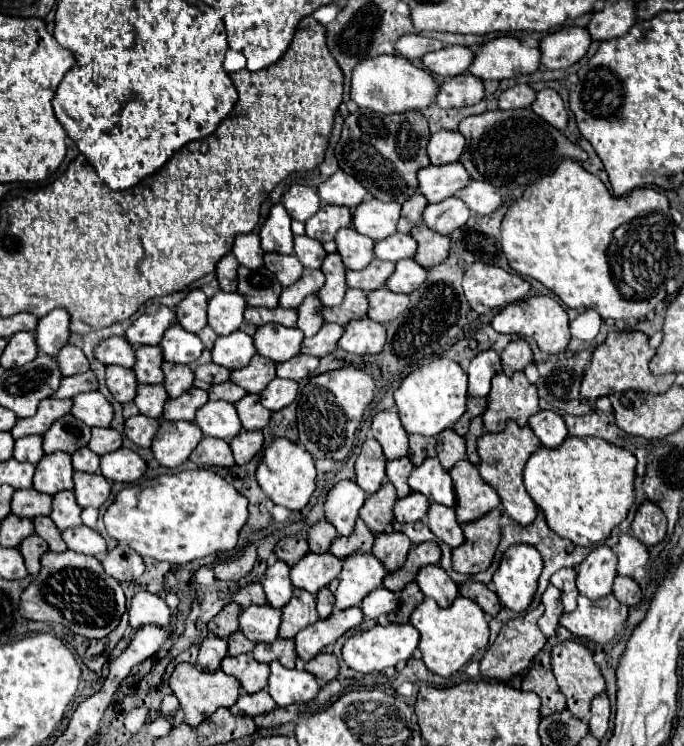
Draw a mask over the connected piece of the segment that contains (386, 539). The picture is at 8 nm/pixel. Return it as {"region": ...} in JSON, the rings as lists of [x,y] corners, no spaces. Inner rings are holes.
{"region":[[[382,532],[374,538],[372,554],[386,566],[388,572],[392,572],[392,570],[398,570],[404,564],[410,546],[412,544],[410,544],[410,538],[406,538],[406,534]]]}

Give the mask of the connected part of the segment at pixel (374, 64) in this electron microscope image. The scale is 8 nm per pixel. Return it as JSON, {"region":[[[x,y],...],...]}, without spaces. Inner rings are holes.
{"region":[[[382,54],[376,58],[368,58],[358,66],[354,66],[352,72],[350,98],[360,108],[370,108],[380,114],[424,110],[434,102],[436,96],[438,96],[438,84],[432,80],[432,74],[428,70],[416,68],[412,62],[396,54]]]}

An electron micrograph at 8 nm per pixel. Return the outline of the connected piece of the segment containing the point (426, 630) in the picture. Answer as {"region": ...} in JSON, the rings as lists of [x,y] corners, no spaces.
{"region":[[[458,596],[448,608],[440,608],[432,598],[424,598],[410,614],[410,624],[420,632],[420,652],[426,668],[440,676],[452,676],[474,654],[484,652],[488,646],[488,620],[482,608],[464,596]]]}

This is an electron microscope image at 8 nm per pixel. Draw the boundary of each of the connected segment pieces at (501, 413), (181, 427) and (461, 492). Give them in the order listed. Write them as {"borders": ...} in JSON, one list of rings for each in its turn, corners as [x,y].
{"borders":[[[[504,372],[496,374],[486,398],[488,406],[482,420],[488,432],[504,430],[506,420],[516,420],[518,426],[526,426],[530,414],[540,410],[536,386],[526,380],[524,372],[514,372],[512,376],[506,376]]],[[[160,422],[160,428],[152,440],[152,454],[158,464],[166,468],[178,468],[188,460],[190,452],[202,440],[202,432],[194,422]]],[[[468,460],[456,462],[450,468],[450,476],[456,492],[456,518],[460,524],[478,520],[500,504],[500,498],[492,486],[482,482],[478,470]]]]}

